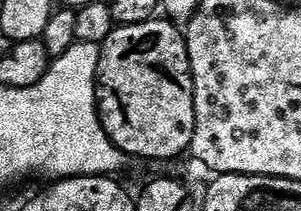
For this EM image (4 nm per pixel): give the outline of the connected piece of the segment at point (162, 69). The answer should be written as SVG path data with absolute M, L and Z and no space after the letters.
M171 20L116 26L100 46L96 110L108 138L124 154L164 162L189 153L194 140L194 84L188 40Z

